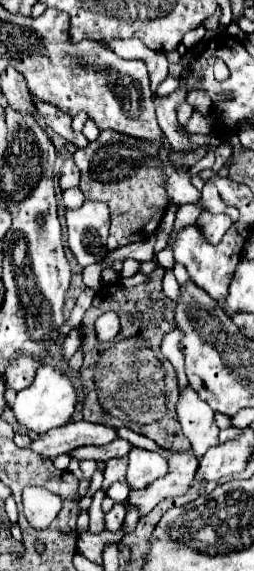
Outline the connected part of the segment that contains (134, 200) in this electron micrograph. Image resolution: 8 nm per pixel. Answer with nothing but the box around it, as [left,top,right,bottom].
[74,131,170,253]

